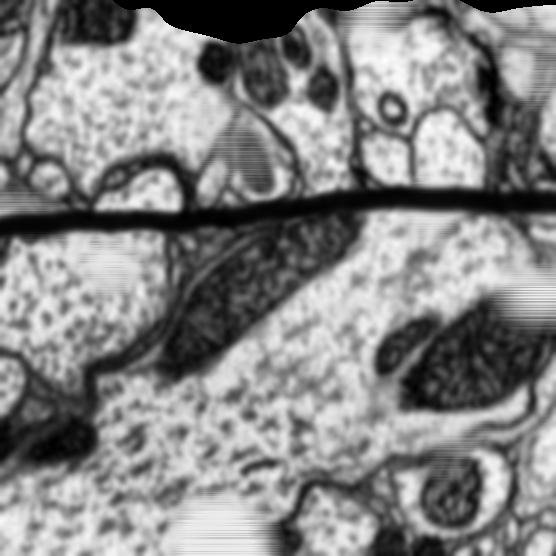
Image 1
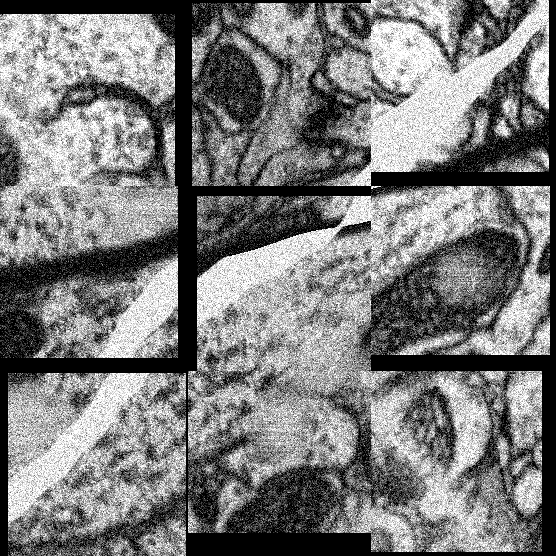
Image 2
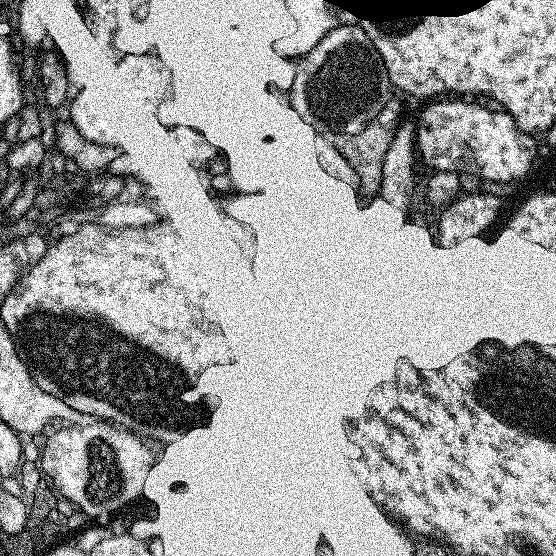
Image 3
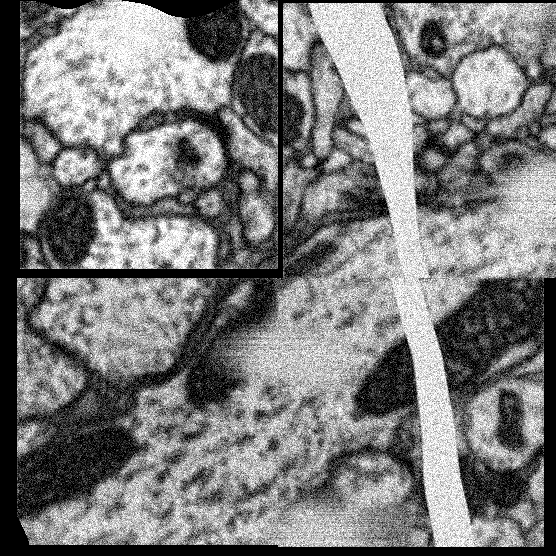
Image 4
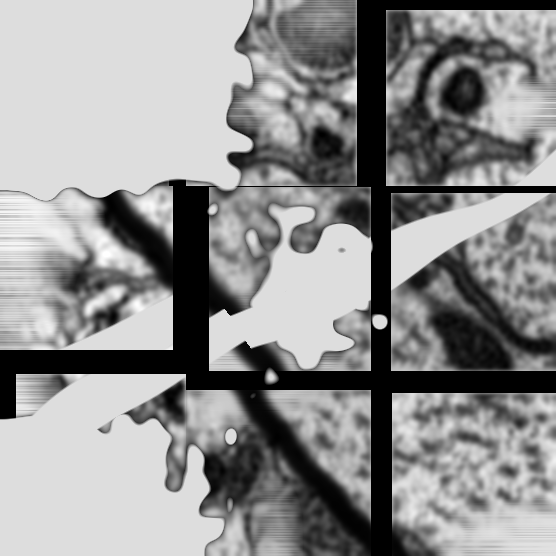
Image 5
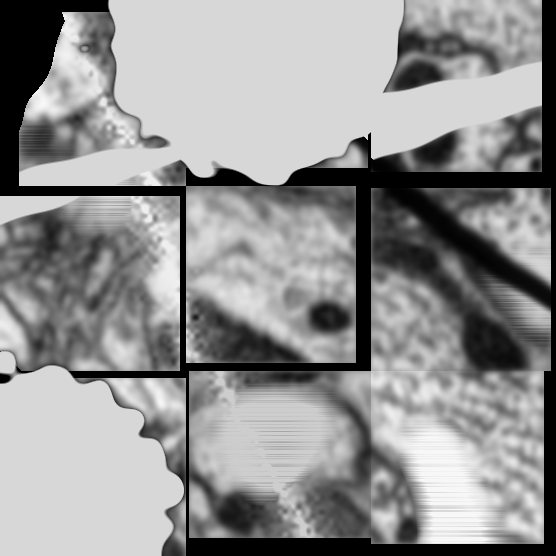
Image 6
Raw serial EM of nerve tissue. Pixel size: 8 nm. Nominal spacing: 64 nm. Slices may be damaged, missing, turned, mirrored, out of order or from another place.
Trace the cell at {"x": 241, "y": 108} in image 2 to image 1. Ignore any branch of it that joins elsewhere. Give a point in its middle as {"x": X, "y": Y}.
{"x": 260, "y": 166}

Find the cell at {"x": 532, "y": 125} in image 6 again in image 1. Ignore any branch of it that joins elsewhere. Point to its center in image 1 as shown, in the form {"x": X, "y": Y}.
{"x": 47, "y": 180}

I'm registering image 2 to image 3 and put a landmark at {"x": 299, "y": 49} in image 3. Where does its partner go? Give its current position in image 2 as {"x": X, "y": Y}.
{"x": 270, "y": 38}

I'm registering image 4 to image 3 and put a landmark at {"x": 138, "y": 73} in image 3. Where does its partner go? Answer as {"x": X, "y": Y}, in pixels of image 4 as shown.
{"x": 494, "y": 69}

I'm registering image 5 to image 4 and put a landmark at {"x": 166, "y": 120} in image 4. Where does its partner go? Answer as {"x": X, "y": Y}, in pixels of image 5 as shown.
{"x": 482, "y": 54}

